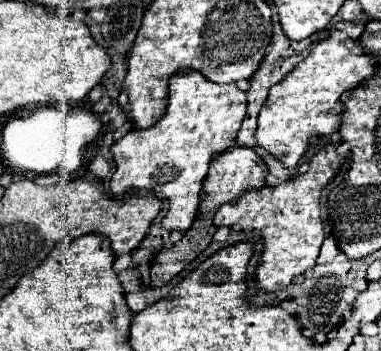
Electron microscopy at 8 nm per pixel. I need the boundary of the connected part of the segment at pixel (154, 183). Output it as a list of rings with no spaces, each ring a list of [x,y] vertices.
[[[176,72],[170,78],[170,94],[168,94],[168,108],[164,118],[154,124],[152,128],[146,130],[130,130],[124,138],[112,144],[110,152],[116,162],[116,172],[110,180],[110,190],[112,194],[124,194],[134,188],[146,188],[152,190],[156,196],[168,200],[168,212],[166,218],[162,220],[162,228],[174,232],[186,232],[194,216],[198,212],[198,202],[200,202],[200,188],[202,180],[208,172],[210,162],[226,152],[232,144],[236,144],[236,134],[242,126],[242,120],[246,116],[246,94],[236,88],[236,84],[216,84],[204,78],[200,72]]]

